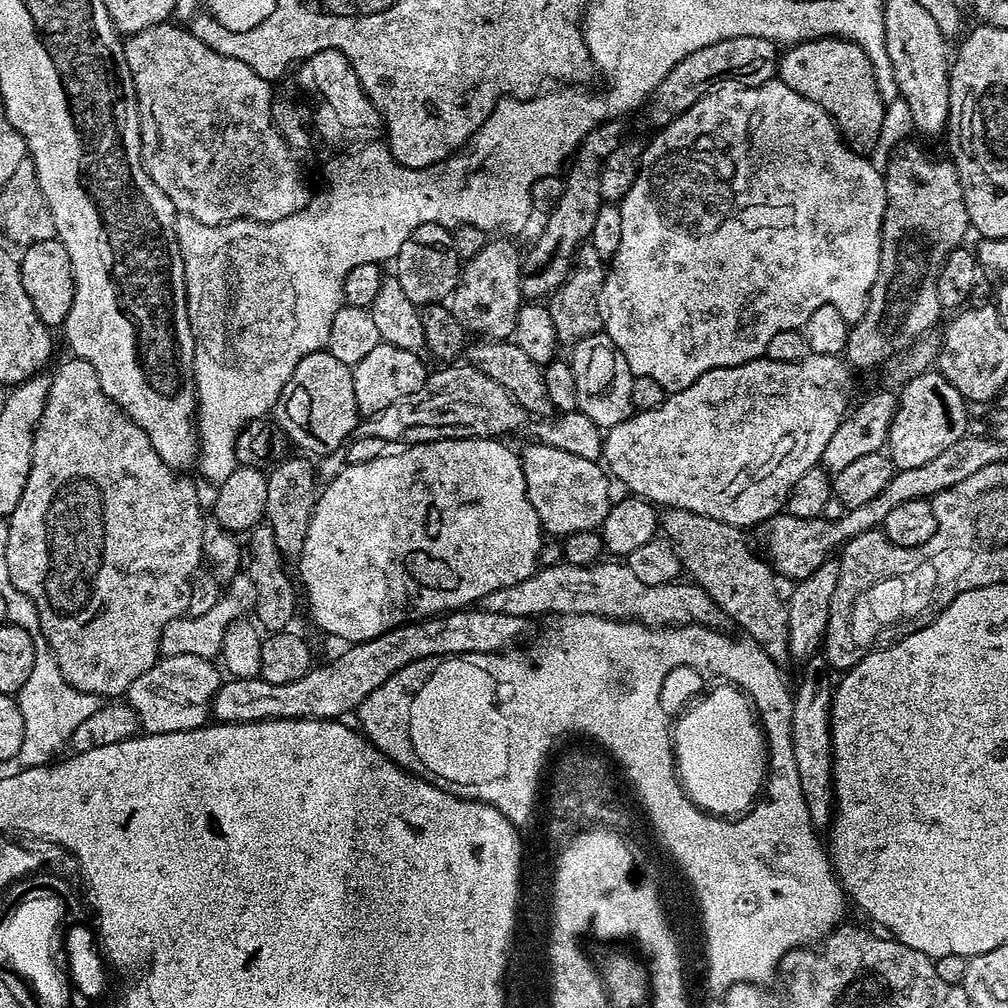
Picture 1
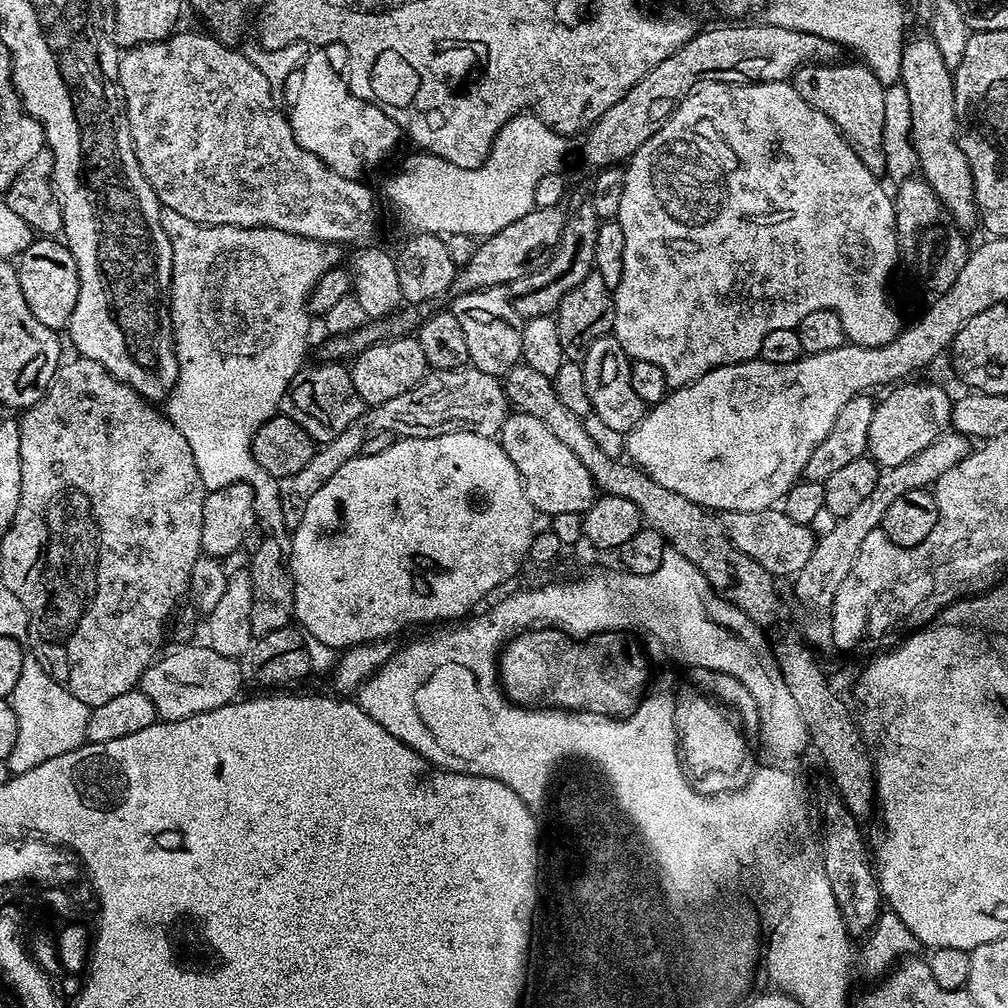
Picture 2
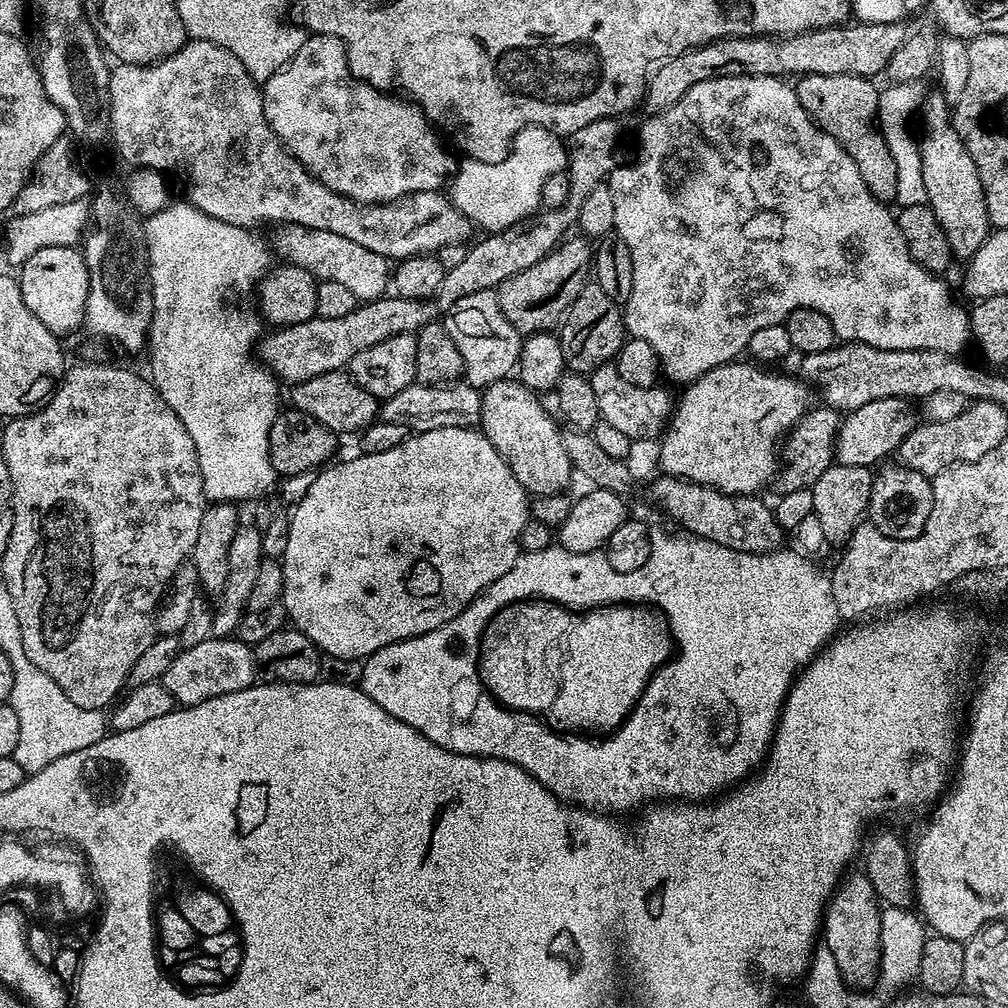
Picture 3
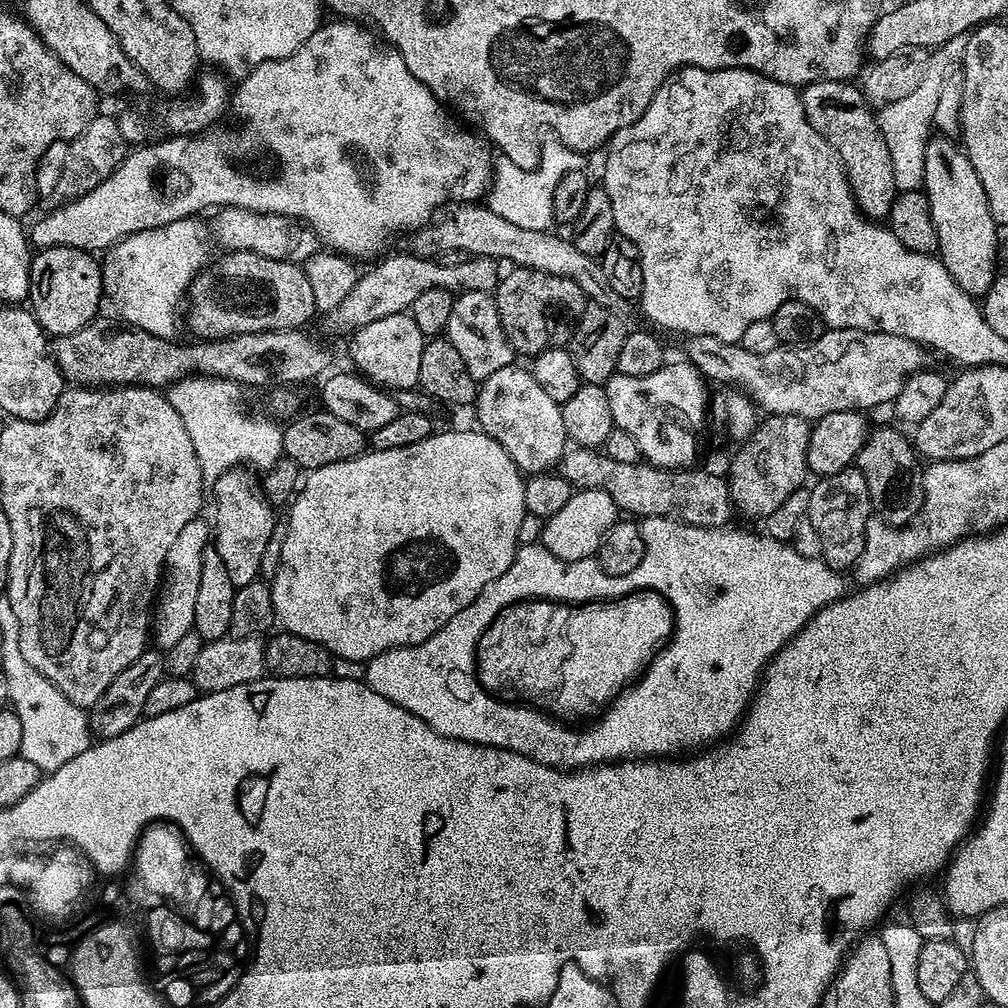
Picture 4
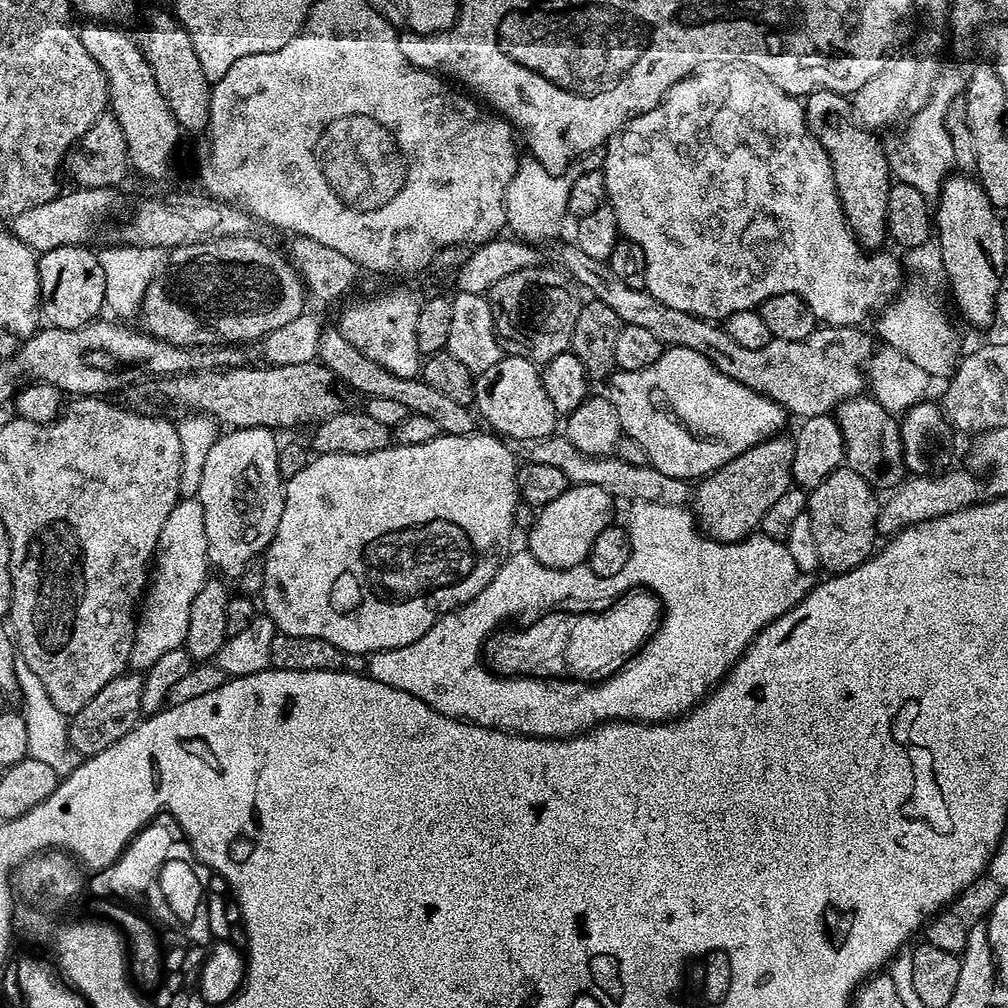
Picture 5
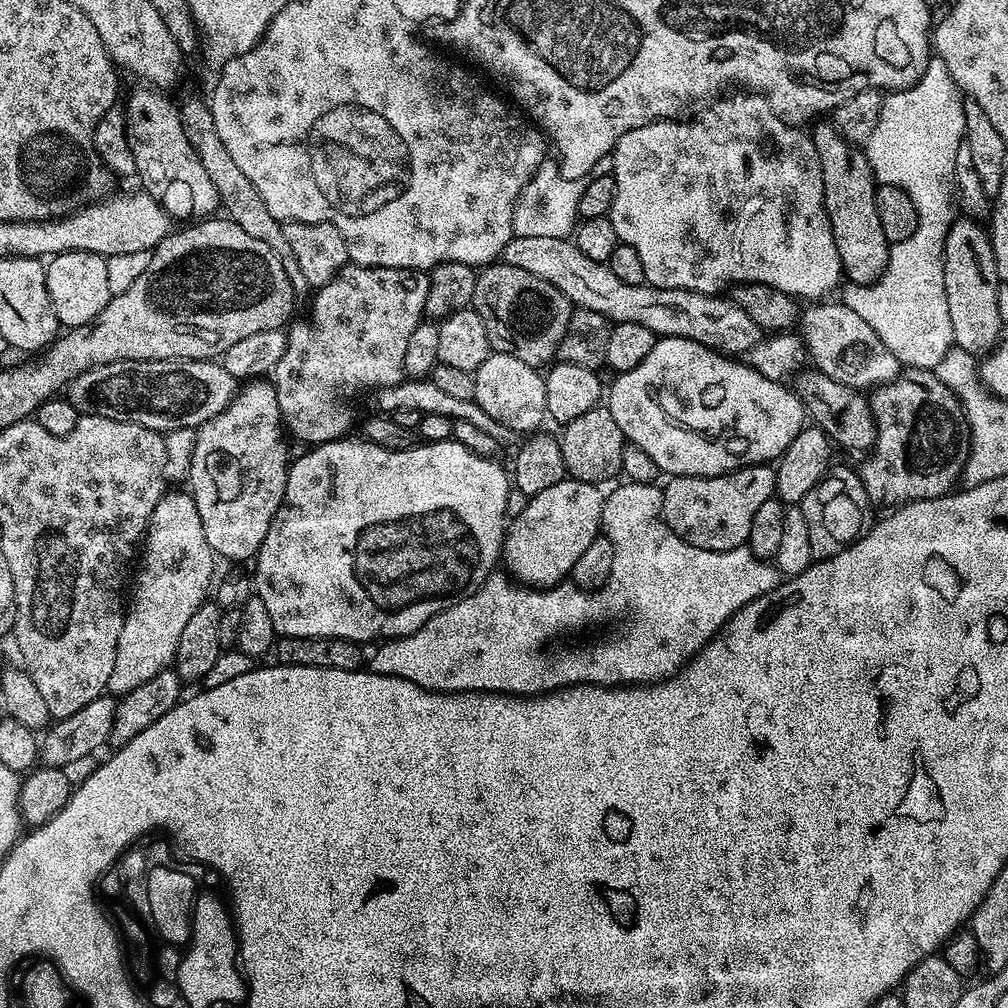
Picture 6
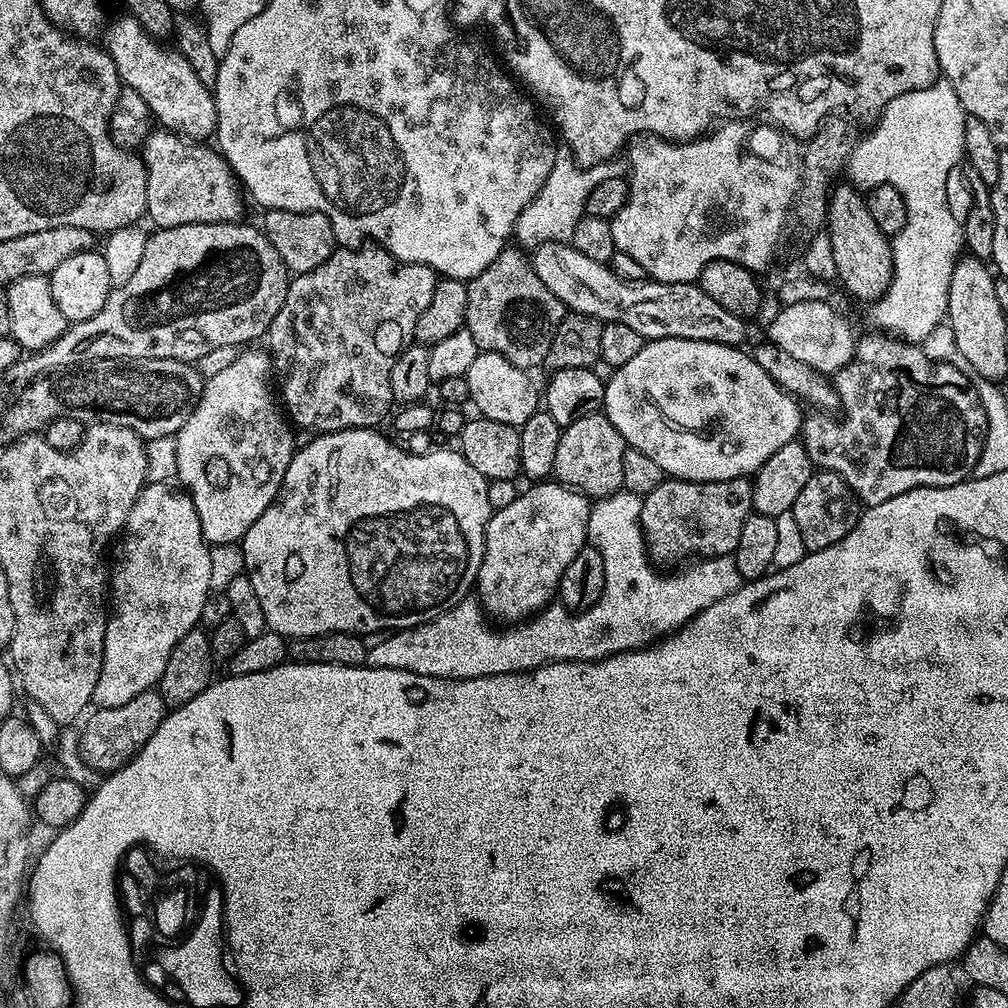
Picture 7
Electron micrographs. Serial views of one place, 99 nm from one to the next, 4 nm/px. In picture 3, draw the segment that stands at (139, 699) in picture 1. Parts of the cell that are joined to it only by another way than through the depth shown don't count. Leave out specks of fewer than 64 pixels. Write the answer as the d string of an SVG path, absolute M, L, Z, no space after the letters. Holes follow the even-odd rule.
M211 638L180 651L170 670L166 670L162 683L166 690L170 690L177 705L187 706L222 694L234 694L234 690L246 690L257 680L256 657L249 645L238 638Z

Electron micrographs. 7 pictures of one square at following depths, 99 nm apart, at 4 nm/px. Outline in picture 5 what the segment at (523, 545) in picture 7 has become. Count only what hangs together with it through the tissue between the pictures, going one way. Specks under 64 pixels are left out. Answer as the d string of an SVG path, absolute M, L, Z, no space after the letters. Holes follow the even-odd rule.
M573 484L554 502L536 513L536 521L526 532L528 544L526 550L542 566L547 568L573 568L585 563L594 546L594 538L613 523L612 505L614 499L602 486Z

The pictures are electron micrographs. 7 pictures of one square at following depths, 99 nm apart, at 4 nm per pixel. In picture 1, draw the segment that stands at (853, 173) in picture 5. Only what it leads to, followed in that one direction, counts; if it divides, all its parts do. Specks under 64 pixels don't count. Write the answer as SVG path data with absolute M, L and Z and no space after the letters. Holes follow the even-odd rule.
M827 36L791 45L779 57L778 79L790 90L813 100L835 122L845 144L857 154L870 154L878 142L886 102L880 96L870 58L853 40Z

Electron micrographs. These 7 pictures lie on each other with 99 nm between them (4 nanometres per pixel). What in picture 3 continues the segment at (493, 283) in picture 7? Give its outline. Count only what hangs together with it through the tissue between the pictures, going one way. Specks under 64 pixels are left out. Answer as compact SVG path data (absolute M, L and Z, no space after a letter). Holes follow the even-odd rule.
M569 235L550 255L534 262L530 270L522 270L522 274L506 278L506 282L495 289L498 302L502 306L502 314L506 314L510 326L514 326L524 336L559 329L574 298L578 298L585 284L589 283L593 264L593 245L583 235Z

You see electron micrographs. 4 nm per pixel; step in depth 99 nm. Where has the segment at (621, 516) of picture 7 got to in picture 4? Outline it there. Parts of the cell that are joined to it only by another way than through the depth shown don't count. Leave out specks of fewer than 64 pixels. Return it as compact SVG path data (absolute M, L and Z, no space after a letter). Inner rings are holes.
M645 516L642 520L644 562L630 574L621 576L607 576L595 558L566 562L562 558L554 558L543 543L521 544L506 574L498 574L498 578L494 578L494 582L490 582L490 586L486 586L482 594L470 602L470 606L458 610L458 614L454 614L442 630L426 638L426 642L407 644L378 654L367 661L365 668L368 669L362 673L363 679L375 692L382 694L382 698L390 698L390 702L402 706L402 710L410 710L410 714L422 718L430 730L446 738L505 748L529 756L537 764L548 764L561 770L587 768L625 758L672 758L678 754L678 746L684 746L678 744L678 740L672 744L674 736L682 734L682 742L686 740L688 744L690 740L692 744L692 740L696 740L698 750L710 746L712 734L716 734L717 742L723 741L747 712L768 663L810 623L818 609L832 604L846 592L844 580L840 577L843 575L829 568L823 558L803 557L791 543L775 540L759 531L738 532L735 528L699 528L673 520L671 516ZM641 588L660 592L673 608L674 639L670 644L672 672L676 676L696 676L692 680L692 688L675 688L668 676L641 675L631 687L619 693L614 706L595 721L597 724L588 733L584 733L575 732L572 726L556 728L557 721L551 715L532 706L505 702L480 685L480 678L476 675L476 641L482 638L486 626L490 626L496 615L509 604L529 598L586 604L590 600L615 600ZM680 702L686 706L691 704L681 714L676 712L676 704Z

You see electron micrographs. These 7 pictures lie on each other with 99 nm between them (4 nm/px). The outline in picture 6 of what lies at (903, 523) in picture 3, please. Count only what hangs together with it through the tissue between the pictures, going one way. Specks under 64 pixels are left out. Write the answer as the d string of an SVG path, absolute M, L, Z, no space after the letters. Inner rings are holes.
M804 370L795 377L794 391L804 404L811 423L820 428L833 445L849 448L852 452L867 453L876 443L876 419L869 397L861 389L834 382L825 372Z

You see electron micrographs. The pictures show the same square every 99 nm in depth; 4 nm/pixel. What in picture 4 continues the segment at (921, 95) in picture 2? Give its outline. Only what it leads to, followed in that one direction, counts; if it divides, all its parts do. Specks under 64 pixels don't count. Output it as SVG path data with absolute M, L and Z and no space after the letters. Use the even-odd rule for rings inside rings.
M936 134L928 141L922 191L930 202L934 230L938 230L940 261L959 288L973 298L983 298L998 275L996 251L1000 248L1000 236L990 214L990 202L986 202L986 190L982 190L970 158L955 139Z

